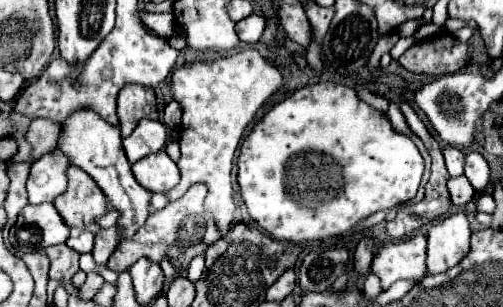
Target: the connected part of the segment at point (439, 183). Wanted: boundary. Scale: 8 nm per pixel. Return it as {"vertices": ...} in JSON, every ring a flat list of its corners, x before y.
{"vertices":[[401,102,399,104,401,106,401,112,403,112,403,116,407,118,407,124,409,124,409,128,423,140,423,144,425,144,425,148,429,150,429,154,431,154,431,158,433,158,433,164,431,164,431,178,429,178,429,182,427,182,427,190,425,190,425,198,421,200,421,202,417,202,417,204,413,204,413,206,409,206,409,208,403,208,403,210,399,210,397,212,397,216,395,216,395,220,391,220,391,222,387,222,387,232,391,234,391,238,403,238,403,236,407,236,407,234,411,234,413,230,417,230,417,228,421,228,423,224,427,224,427,222,431,222,431,220,435,220,435,218,439,218,439,216,443,216,443,214,447,214,449,210,451,210,451,200,449,200,449,192,447,192,447,180,449,180,449,172,447,172,447,168,445,168,445,162,443,162,443,154,441,154,441,146,437,144,437,140,429,134,429,130,427,130,427,126,423,124,423,120,417,116,417,112,413,110,413,106,409,104,409,102]]}

